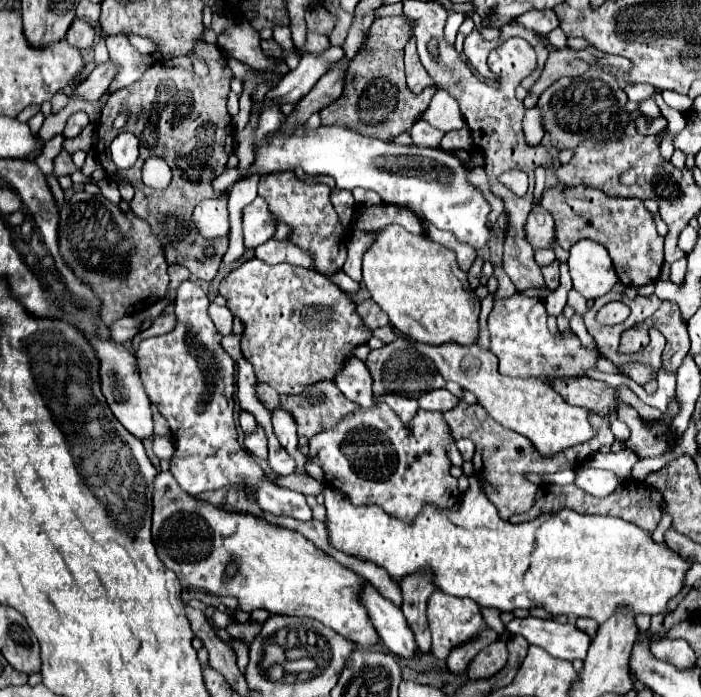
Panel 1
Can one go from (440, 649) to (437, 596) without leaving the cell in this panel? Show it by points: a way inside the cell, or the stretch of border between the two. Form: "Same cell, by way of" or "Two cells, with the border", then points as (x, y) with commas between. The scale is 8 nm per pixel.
Same cell, by way of (439, 648), (435, 620)

